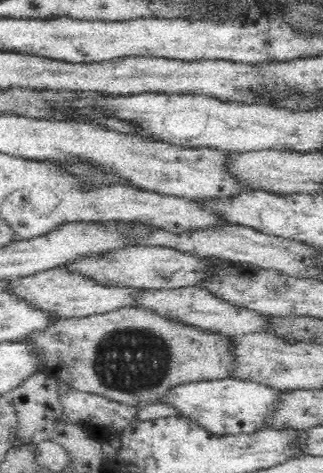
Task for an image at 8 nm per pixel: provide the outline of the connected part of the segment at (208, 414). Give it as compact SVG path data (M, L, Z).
M229 377L224 379L205 381L186 381L174 385L162 398L163 403L181 410L181 417L198 422L209 433L237 435L255 433L263 429L263 421L270 416L277 400L277 390L266 387L253 381L235 380Z

